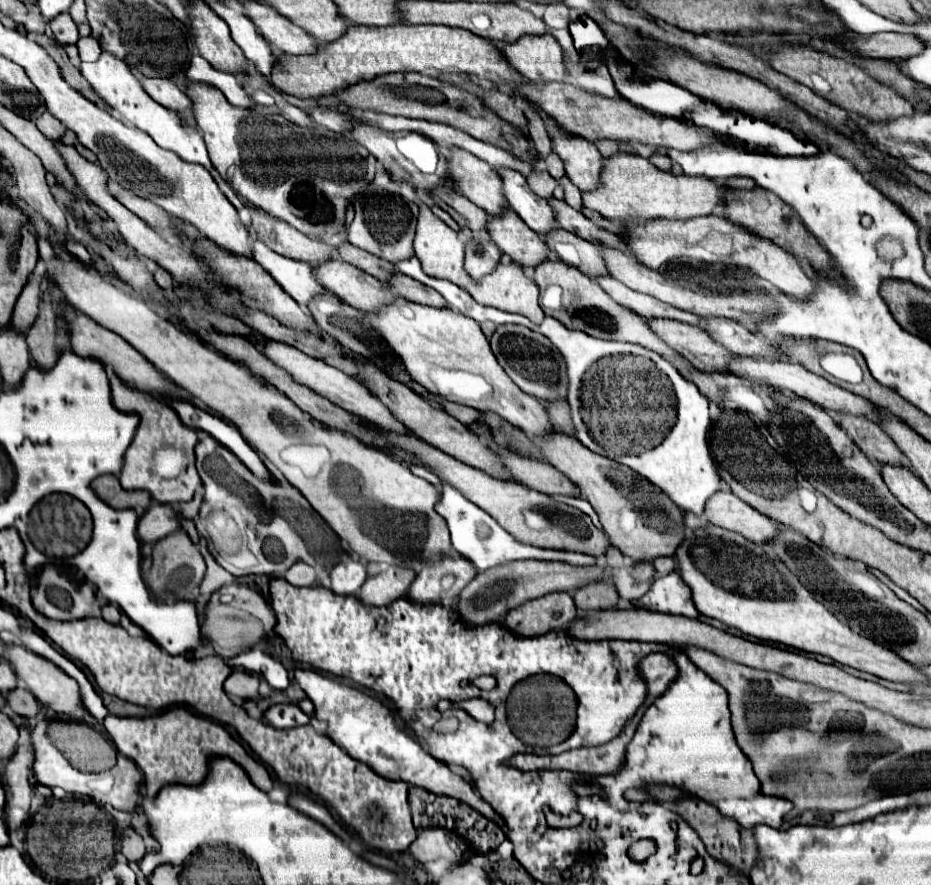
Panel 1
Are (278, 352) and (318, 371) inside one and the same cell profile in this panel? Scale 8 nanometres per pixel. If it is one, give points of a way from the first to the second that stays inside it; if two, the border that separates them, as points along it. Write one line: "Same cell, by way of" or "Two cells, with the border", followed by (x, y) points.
Same cell, by way of (298, 365)

